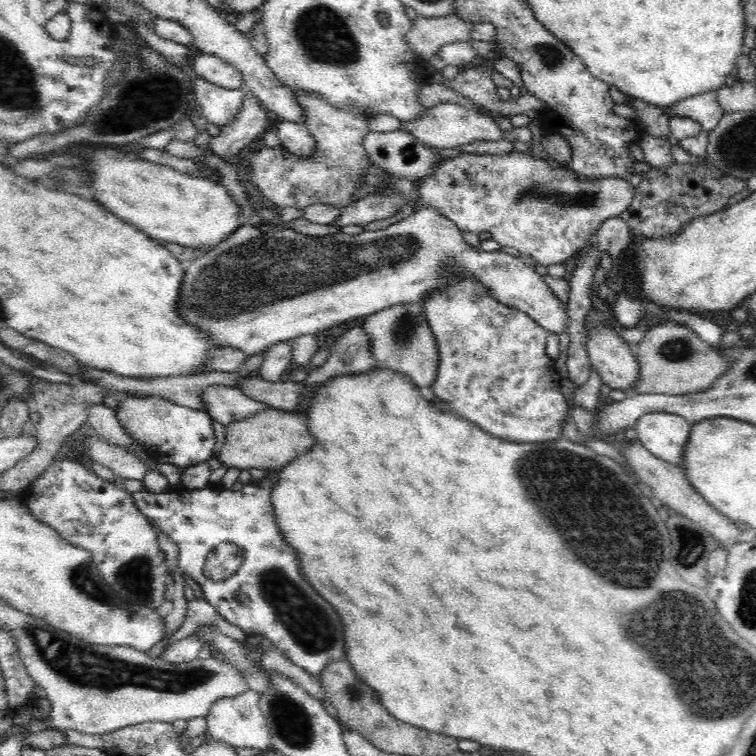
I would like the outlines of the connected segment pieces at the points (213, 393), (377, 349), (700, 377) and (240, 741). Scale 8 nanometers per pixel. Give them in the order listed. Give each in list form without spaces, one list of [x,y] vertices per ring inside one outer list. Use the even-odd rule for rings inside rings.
[[[210,385],[201,392],[202,405],[208,409],[207,414],[225,428],[238,420],[250,418],[258,412],[270,410],[270,405],[252,400],[239,386]]]
[[[402,303],[383,308],[368,315],[362,327],[368,333],[376,366],[406,375],[421,390],[431,388],[437,375],[439,354],[437,340],[428,326],[422,304]]]
[[[674,321],[663,322],[648,328],[644,338],[634,347],[634,353],[639,364],[639,375],[637,383],[630,390],[631,395],[682,396],[703,391],[711,387],[713,382],[731,365],[731,360],[727,356],[722,356],[716,347],[706,344],[692,328],[675,324]]]
[[[246,689],[233,697],[222,697],[211,704],[209,715],[205,716],[208,734],[214,740],[227,742],[234,747],[252,748],[266,751],[271,746],[271,732],[265,716],[258,706],[260,693],[254,689]]]

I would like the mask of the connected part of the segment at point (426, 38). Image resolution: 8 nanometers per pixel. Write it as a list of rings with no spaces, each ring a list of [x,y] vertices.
[[[454,12],[438,18],[417,15],[405,36],[405,41],[412,49],[414,57],[418,57],[422,62],[429,61],[442,46],[470,39],[473,25],[462,20]]]

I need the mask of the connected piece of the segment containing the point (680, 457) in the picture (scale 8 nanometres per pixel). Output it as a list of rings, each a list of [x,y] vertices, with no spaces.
[[[652,412],[636,422],[638,440],[658,459],[684,470],[685,444],[692,432],[691,423],[682,416]]]

